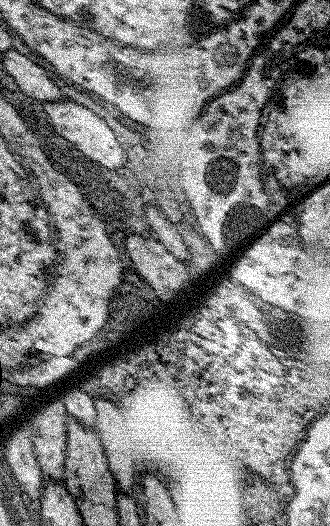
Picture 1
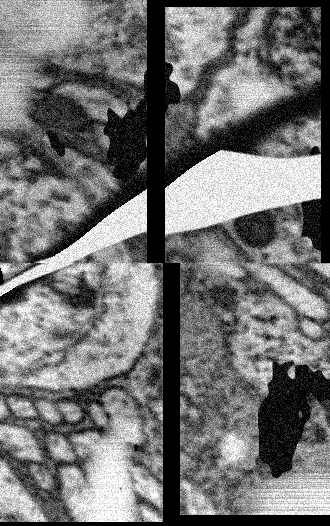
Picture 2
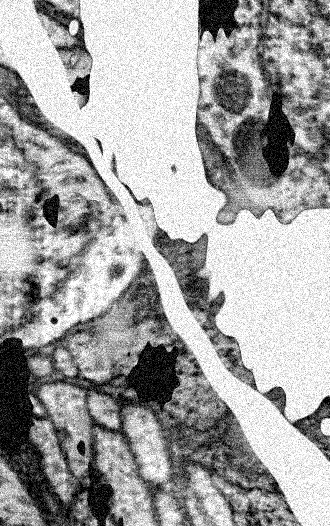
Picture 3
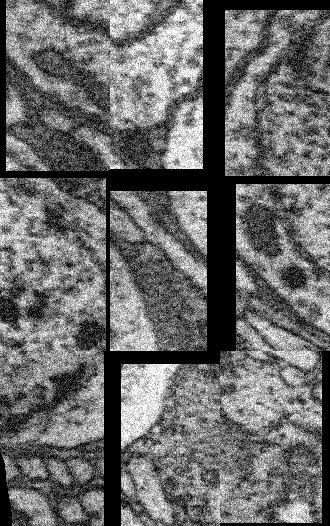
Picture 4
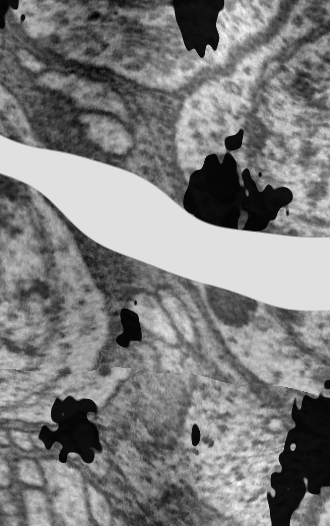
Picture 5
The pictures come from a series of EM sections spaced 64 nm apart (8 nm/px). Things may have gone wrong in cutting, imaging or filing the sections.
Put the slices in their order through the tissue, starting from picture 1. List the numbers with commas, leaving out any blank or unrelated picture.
1, 3, 5, 2, 4

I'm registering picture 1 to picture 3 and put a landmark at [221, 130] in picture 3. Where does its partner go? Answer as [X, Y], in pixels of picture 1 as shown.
[209, 219]

